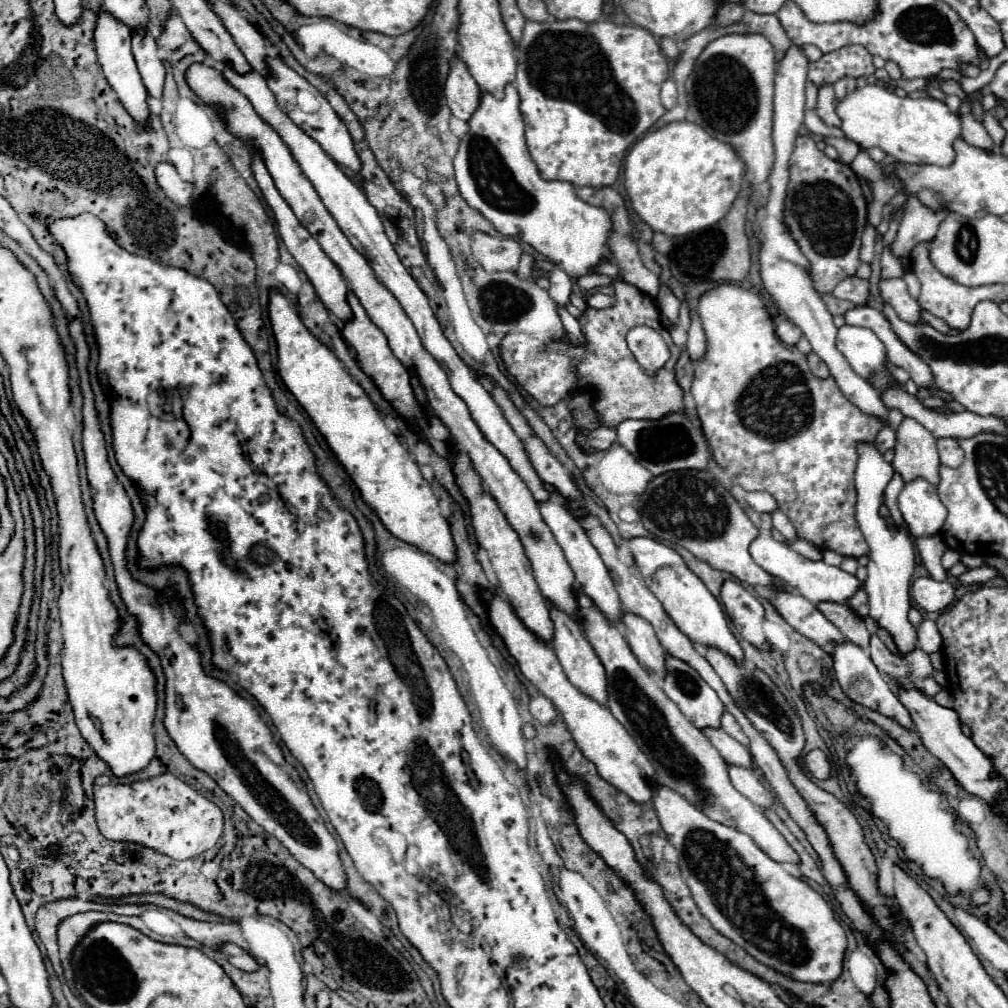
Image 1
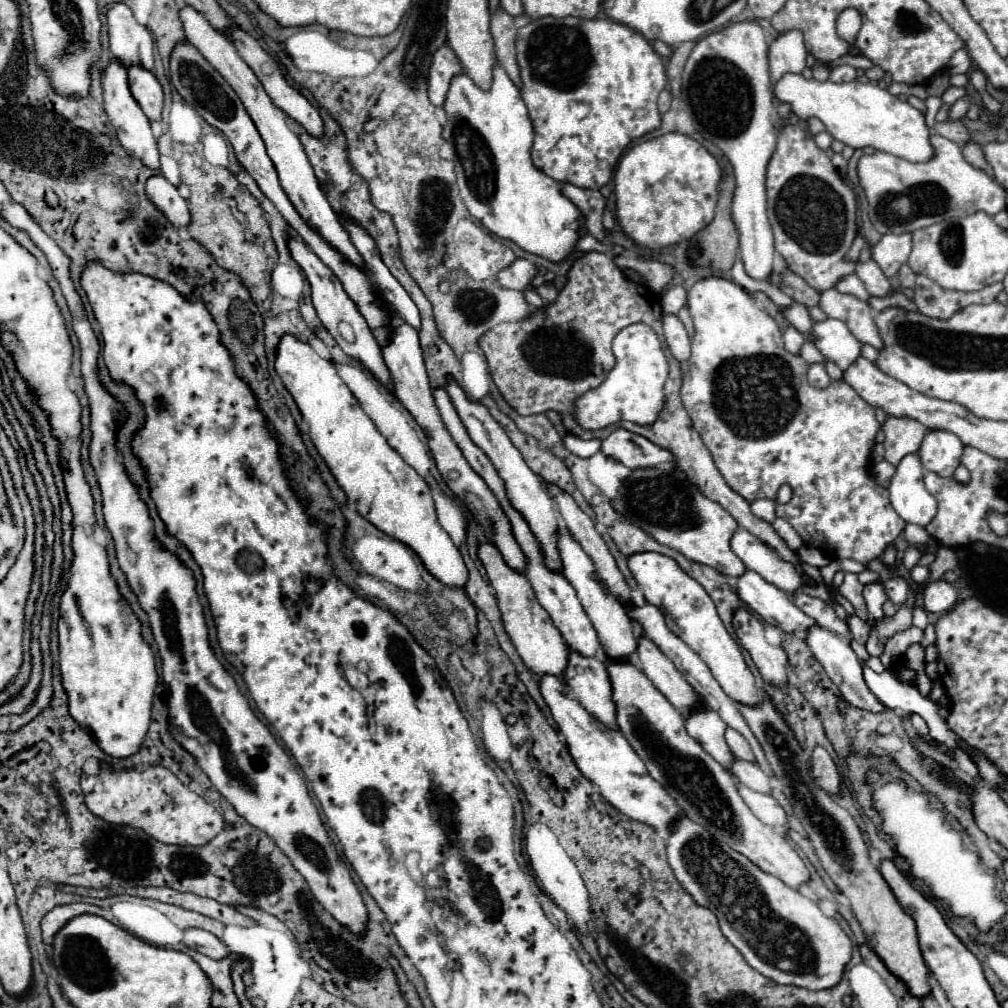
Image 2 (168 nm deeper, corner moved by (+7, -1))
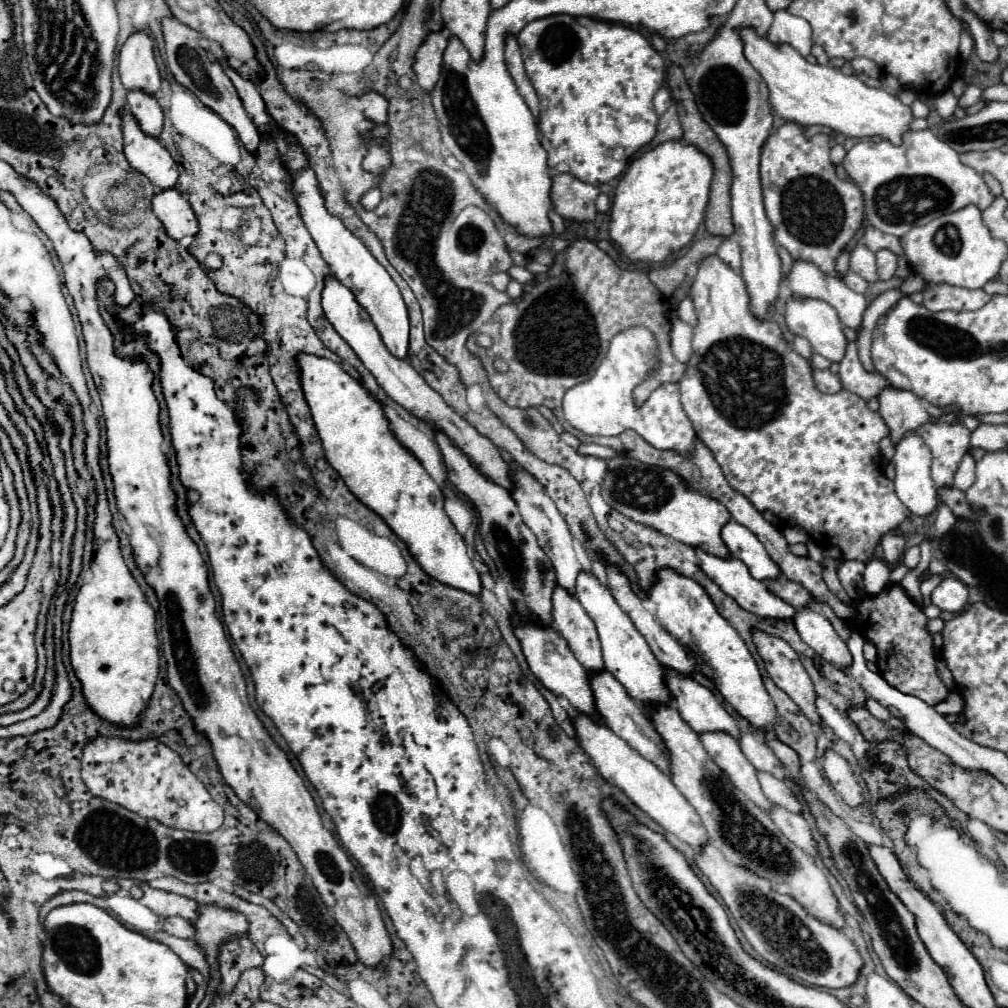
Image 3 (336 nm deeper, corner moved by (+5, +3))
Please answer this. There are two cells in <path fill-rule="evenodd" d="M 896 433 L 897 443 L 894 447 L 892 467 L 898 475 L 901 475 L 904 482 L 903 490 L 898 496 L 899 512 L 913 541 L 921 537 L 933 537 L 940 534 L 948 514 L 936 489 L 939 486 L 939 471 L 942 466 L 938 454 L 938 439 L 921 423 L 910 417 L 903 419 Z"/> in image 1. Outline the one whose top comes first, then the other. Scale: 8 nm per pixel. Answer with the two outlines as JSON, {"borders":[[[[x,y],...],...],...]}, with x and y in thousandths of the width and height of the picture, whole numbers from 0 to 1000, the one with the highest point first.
{"borders":[[[[903,414],[896,416],[889,430],[890,439],[885,458],[887,467],[894,471],[897,479],[913,474],[930,484],[935,462],[931,450],[931,436]]],[[[913,474],[897,479],[891,501],[906,537],[933,530],[940,507],[924,479]]]]}

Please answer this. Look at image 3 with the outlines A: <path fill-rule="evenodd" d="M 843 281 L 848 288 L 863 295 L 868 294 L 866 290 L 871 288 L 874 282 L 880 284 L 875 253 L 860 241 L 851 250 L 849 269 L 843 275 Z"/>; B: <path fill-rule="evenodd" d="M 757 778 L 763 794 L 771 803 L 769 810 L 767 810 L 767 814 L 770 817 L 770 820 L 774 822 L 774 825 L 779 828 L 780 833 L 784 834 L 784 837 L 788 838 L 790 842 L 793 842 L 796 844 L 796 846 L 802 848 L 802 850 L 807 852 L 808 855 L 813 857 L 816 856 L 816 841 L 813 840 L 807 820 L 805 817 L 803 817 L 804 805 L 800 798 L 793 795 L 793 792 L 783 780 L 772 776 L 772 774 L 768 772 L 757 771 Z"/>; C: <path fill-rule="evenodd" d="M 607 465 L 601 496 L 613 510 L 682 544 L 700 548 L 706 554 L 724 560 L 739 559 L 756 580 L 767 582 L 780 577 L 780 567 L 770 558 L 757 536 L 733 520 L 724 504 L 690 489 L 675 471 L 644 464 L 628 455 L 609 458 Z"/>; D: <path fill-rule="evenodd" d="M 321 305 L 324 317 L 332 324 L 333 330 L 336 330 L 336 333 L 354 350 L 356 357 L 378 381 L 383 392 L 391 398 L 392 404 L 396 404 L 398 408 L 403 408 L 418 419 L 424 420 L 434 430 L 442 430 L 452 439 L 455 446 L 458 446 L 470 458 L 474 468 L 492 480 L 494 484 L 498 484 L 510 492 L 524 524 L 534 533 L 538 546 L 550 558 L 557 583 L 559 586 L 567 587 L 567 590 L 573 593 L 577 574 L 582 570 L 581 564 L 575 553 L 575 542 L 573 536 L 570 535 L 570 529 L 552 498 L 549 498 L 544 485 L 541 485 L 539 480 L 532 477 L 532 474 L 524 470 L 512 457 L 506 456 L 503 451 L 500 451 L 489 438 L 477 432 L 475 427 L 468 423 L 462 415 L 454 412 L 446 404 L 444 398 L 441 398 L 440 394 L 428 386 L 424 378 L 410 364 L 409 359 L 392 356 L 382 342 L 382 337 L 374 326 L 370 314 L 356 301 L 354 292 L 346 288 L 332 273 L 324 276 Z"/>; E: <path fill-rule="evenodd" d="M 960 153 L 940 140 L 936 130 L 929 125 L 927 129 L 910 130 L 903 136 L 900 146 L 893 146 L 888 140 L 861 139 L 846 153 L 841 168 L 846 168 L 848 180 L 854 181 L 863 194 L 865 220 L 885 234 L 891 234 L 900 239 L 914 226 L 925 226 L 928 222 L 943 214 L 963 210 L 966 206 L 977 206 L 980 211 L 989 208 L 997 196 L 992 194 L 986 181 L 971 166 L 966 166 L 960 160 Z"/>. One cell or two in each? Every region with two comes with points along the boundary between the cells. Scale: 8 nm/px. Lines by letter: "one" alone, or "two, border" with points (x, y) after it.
A: two, border (849, 269), (859, 274), (870, 285)
B: two, border (771, 803), (778, 803), (794, 812), (802, 812)
C: two, border (731, 517), (721, 528), (720, 534), (721, 539), (733, 557)
D: two, border (506, 456), (505, 458), (510, 464), (508, 476), (511, 487), (509, 491)
E: one

